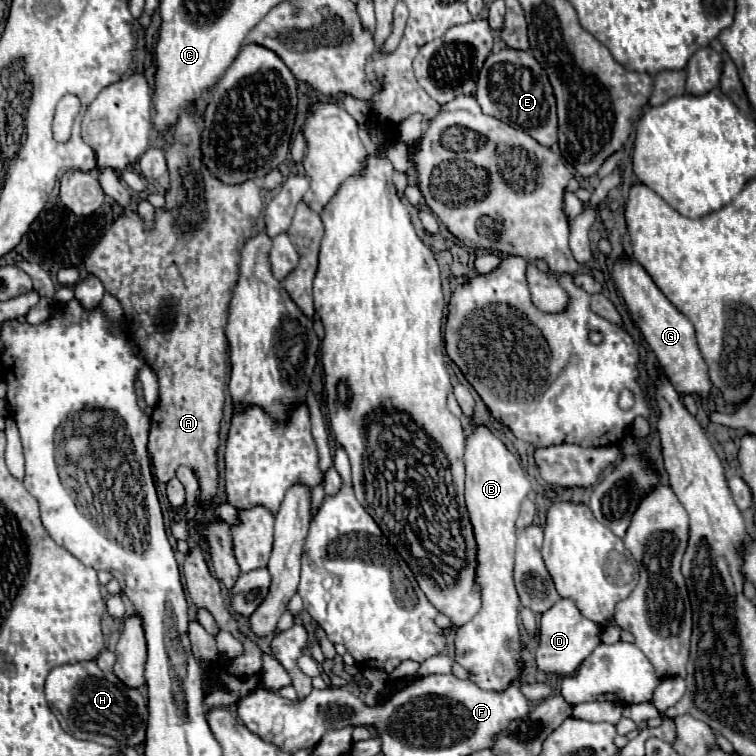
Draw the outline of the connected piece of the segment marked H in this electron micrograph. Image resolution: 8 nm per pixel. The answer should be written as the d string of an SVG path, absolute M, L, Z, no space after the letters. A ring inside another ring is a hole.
M93 660L53 668L47 676L45 698L55 710L59 710L67 732L79 740L91 740L121 750L127 746L139 746L145 740L145 698L139 690L127 688L113 672L103 672Z

